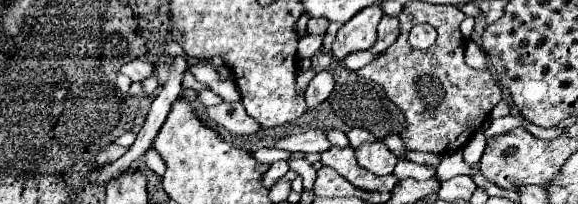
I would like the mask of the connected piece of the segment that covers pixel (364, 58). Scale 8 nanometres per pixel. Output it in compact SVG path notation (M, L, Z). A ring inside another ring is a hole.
M359 51L345 57L343 62L347 68L355 71L370 63L376 56L377 54L373 54L370 51Z

